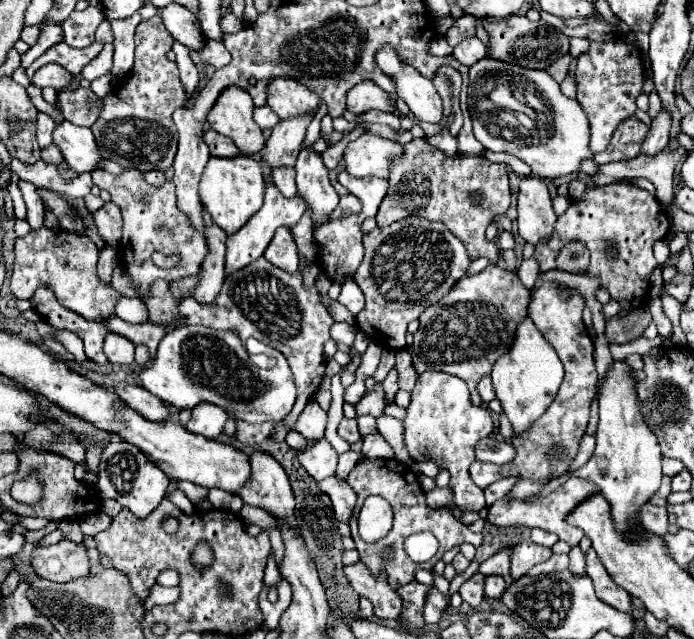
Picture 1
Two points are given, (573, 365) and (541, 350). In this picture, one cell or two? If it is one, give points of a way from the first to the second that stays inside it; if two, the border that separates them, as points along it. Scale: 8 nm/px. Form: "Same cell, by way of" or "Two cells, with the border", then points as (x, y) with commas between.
Two cells, with the border (554, 400), (563, 381), (564, 368), (560, 358), (557, 356), (556, 350), (546, 341), (543, 333), (534, 325), (532, 319), (527, 316)

